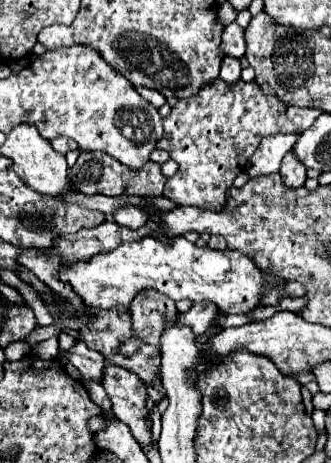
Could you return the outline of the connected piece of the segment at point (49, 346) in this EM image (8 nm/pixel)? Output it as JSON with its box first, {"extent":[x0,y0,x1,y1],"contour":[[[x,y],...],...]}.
{"extent":[33,337,59,359],"contour":[[[51,337],[51,339],[43,341],[43,343],[39,343],[33,349],[33,353],[37,357],[41,357],[41,359],[55,359],[59,355],[59,337]]]}

